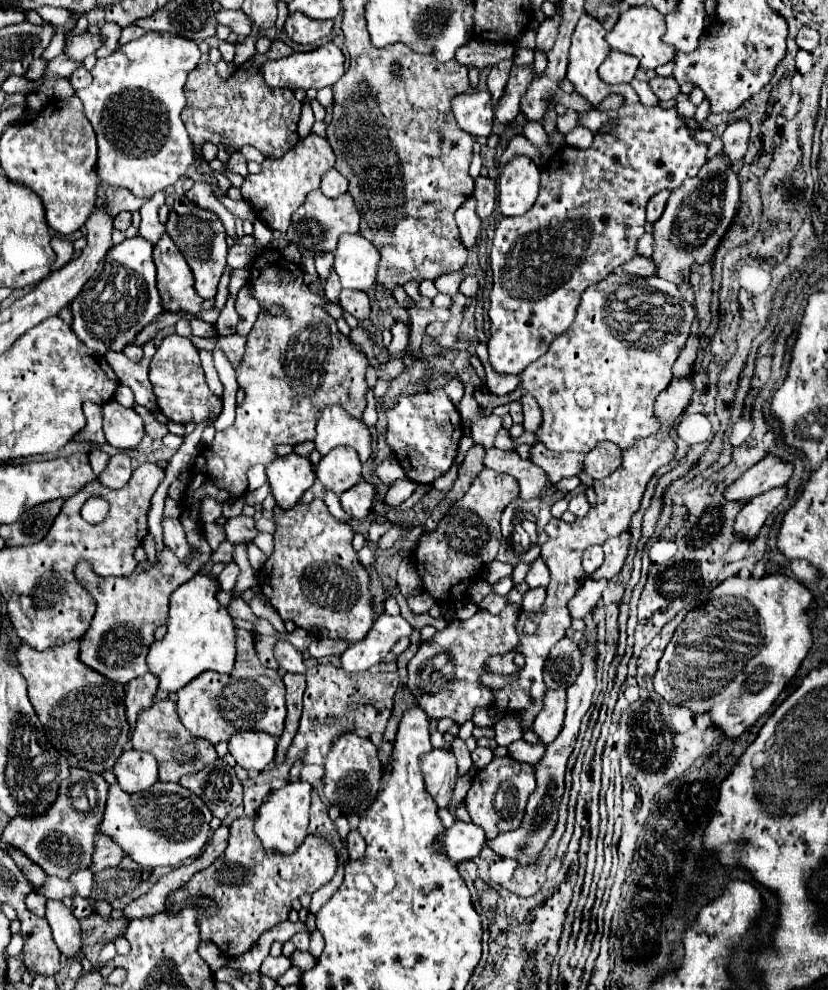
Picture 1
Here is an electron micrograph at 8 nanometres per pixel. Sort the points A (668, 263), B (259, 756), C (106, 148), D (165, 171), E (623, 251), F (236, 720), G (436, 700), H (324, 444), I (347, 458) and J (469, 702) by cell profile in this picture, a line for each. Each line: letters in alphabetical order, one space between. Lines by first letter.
A
B
C D
E
F
G J
H
I

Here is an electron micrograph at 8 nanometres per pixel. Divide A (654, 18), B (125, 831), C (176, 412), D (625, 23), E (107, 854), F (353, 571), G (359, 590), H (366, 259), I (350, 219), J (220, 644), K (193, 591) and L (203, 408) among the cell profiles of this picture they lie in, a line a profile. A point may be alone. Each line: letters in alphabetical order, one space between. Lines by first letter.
A D
B
C L
E
F G
H
I
J K

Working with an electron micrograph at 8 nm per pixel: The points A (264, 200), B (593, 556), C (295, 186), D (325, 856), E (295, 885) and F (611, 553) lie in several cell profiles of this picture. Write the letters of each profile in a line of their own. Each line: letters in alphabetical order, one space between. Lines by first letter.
A C
B
D E
F

